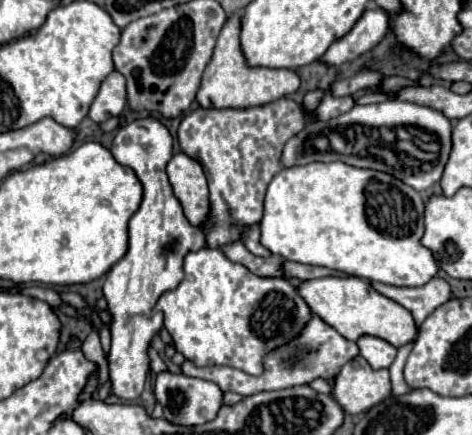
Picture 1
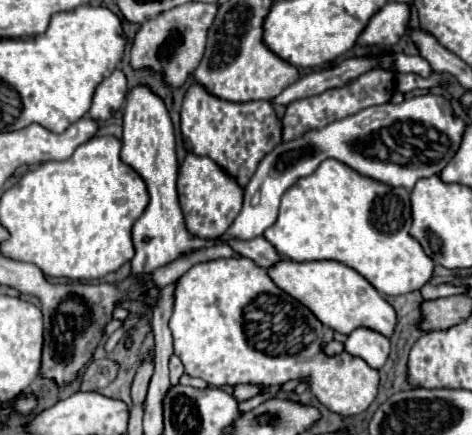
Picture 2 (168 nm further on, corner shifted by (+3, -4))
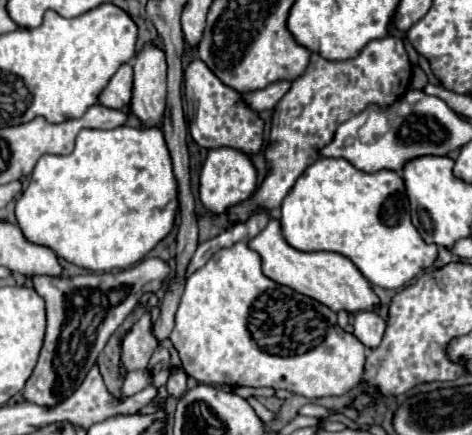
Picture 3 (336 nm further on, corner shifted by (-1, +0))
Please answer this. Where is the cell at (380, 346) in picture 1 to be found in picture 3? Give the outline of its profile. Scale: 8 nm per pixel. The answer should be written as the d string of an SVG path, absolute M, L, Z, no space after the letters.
M360 311L354 319L354 335L368 347L374 349L384 337L386 321L376 311Z

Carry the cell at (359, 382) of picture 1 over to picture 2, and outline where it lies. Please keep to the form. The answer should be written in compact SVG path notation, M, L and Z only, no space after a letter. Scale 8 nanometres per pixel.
M246 257L198 263L184 273L174 289L174 313L170 317L170 329L174 335L174 353L182 359L184 373L190 377L200 377L216 387L232 387L236 383L262 383L264 387L270 387L310 375L310 387L316 399L330 411L344 417L366 411L378 395L380 373L348 353L326 357L320 351L322 325L314 321L310 309L282 291L270 279L266 269L254 265Z

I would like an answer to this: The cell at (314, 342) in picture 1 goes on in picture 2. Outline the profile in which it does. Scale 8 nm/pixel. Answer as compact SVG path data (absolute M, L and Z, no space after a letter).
M234 385L232 395L236 401L244 401L244 399L256 397L262 389L264 389L264 385Z

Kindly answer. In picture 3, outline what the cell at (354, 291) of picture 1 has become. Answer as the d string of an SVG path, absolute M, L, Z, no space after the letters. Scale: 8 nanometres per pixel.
M272 217L268 225L254 239L248 241L248 247L262 257L262 273L266 277L320 301L332 311L346 309L350 313L358 313L358 311L378 307L378 297L370 289L370 283L364 279L364 275L356 269L356 265L348 257L340 253L328 253L328 251L304 253L290 247L282 237L280 221L276 217Z

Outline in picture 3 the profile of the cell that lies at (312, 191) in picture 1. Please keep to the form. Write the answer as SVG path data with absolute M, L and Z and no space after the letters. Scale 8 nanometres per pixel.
M320 157L314 161L296 181L292 191L282 203L282 235L298 251L336 251L348 257L358 271L372 283L384 289L400 289L416 275L424 273L438 257L438 247L424 243L420 233L410 221L410 203L406 199L406 189L402 175L396 171L376 171L366 173L356 169L346 159Z

